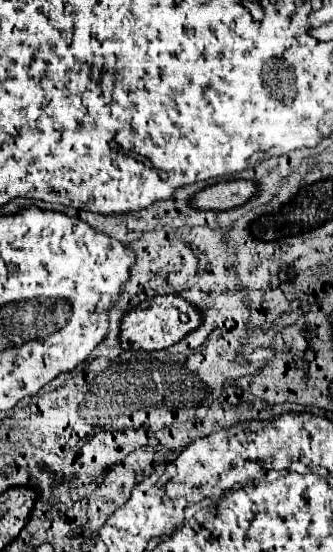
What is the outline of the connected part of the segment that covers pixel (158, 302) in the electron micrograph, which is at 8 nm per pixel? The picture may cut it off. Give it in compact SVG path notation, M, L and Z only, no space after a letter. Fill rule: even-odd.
M167 294L167 296L155 296L145 302L141 302L135 310L125 314L123 326L121 326L121 346L123 350L163 350L173 346L175 342L181 342L189 332L197 330L203 322L203 314L199 308L195 308L191 302L187 302L179 294ZM179 308L189 308L189 322L183 324L179 320Z

